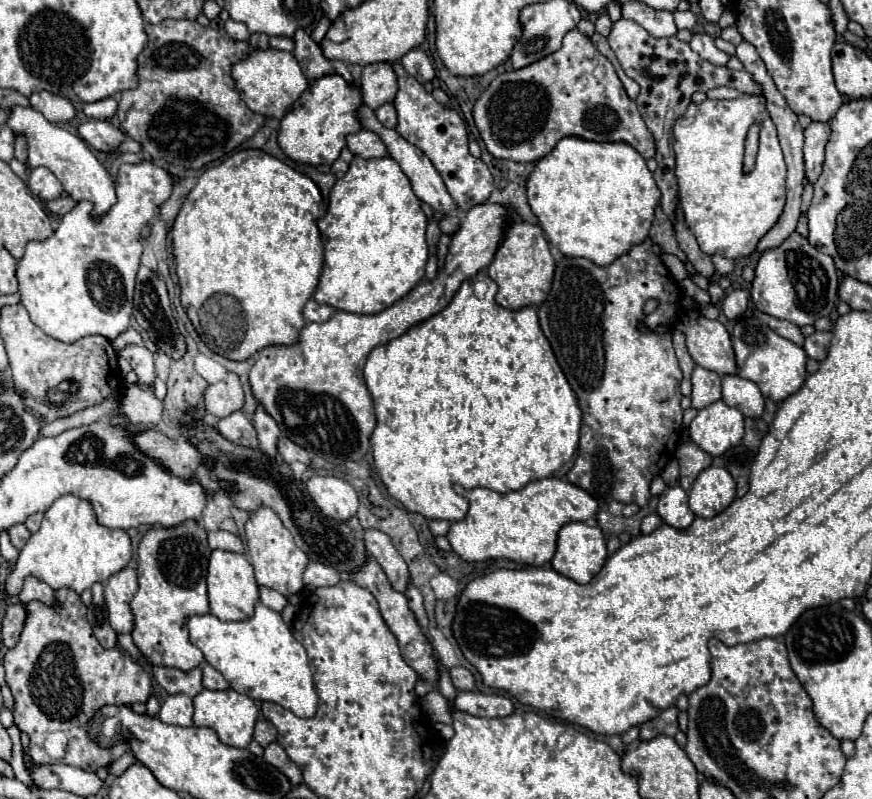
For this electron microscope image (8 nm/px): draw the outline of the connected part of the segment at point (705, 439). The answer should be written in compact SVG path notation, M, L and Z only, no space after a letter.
M715 401L697 413L689 425L689 435L703 451L717 457L743 439L743 421L745 417L739 409Z

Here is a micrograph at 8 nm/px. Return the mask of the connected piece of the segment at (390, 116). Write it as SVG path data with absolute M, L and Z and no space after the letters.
M381 105L377 111L375 111L375 115L377 115L377 119L387 127L387 129L395 129L395 125L397 125L397 111L395 111L395 107L393 105Z

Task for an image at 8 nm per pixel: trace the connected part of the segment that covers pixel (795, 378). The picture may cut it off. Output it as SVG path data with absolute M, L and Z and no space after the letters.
M743 317L737 321L733 327L733 349L735 349L735 359L737 359L737 373L743 379L749 379L757 383L761 393L773 401L783 401L789 395L793 395L803 381L807 379L805 371L805 361L807 355L803 347L791 343L789 339L783 339L777 335L767 323L763 323L759 317Z

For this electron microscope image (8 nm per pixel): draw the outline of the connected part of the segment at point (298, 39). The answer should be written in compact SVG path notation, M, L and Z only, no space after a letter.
M299 29L293 39L295 39L293 55L299 61L299 65L301 65L307 79L319 79L323 75L337 73L337 75L343 75L347 81L353 81L347 65L341 63L341 61L325 59L319 45L303 29Z

